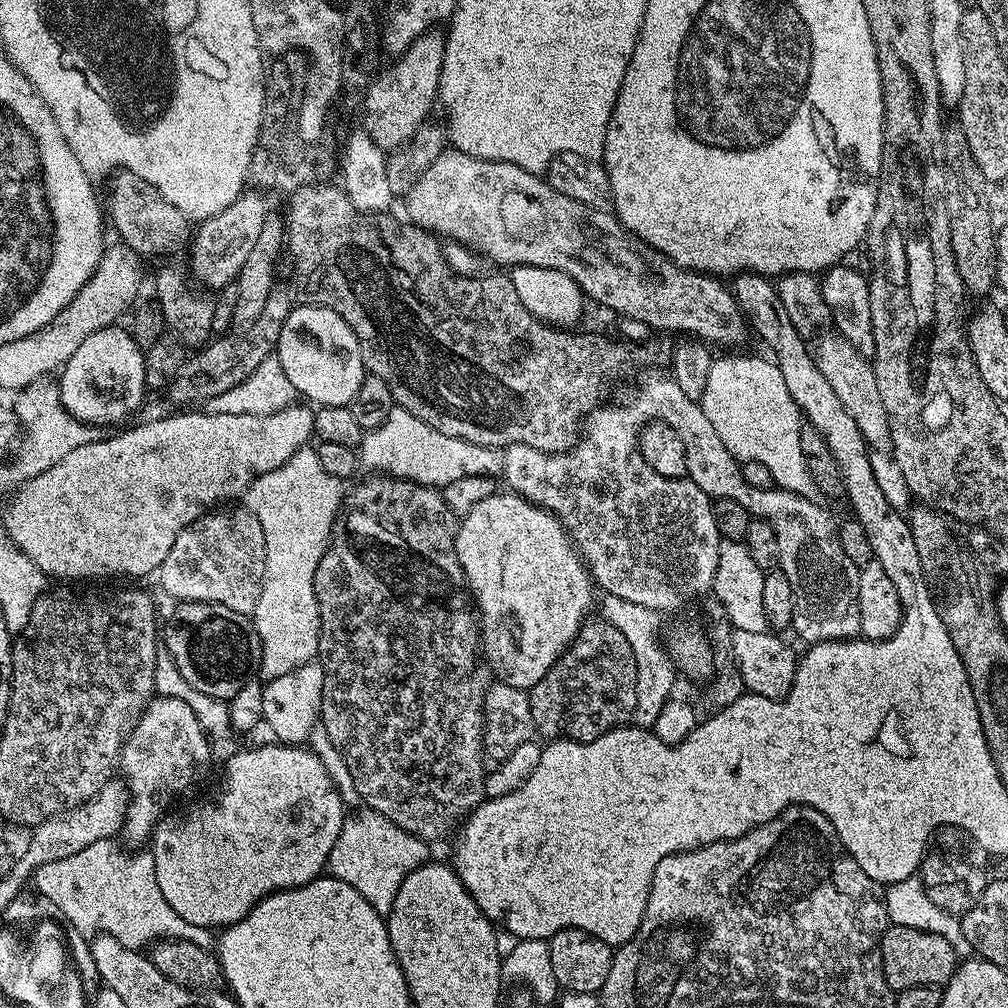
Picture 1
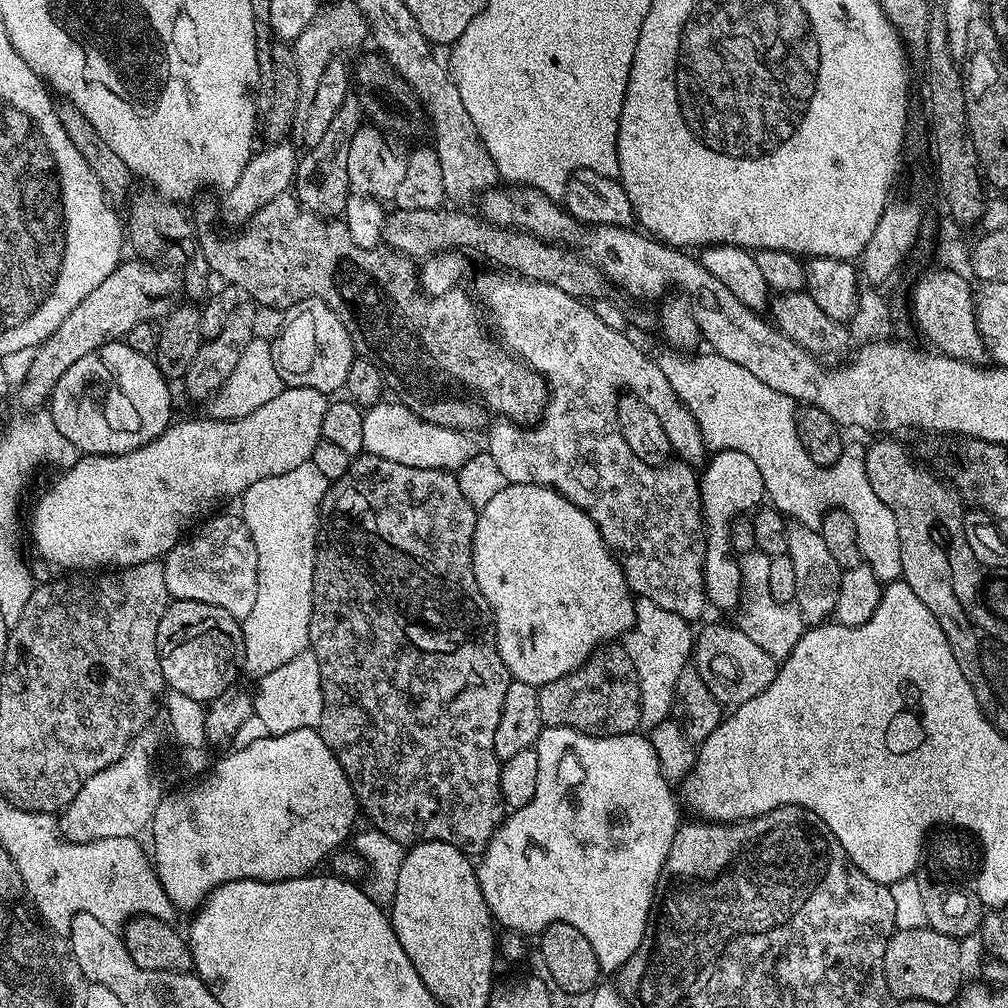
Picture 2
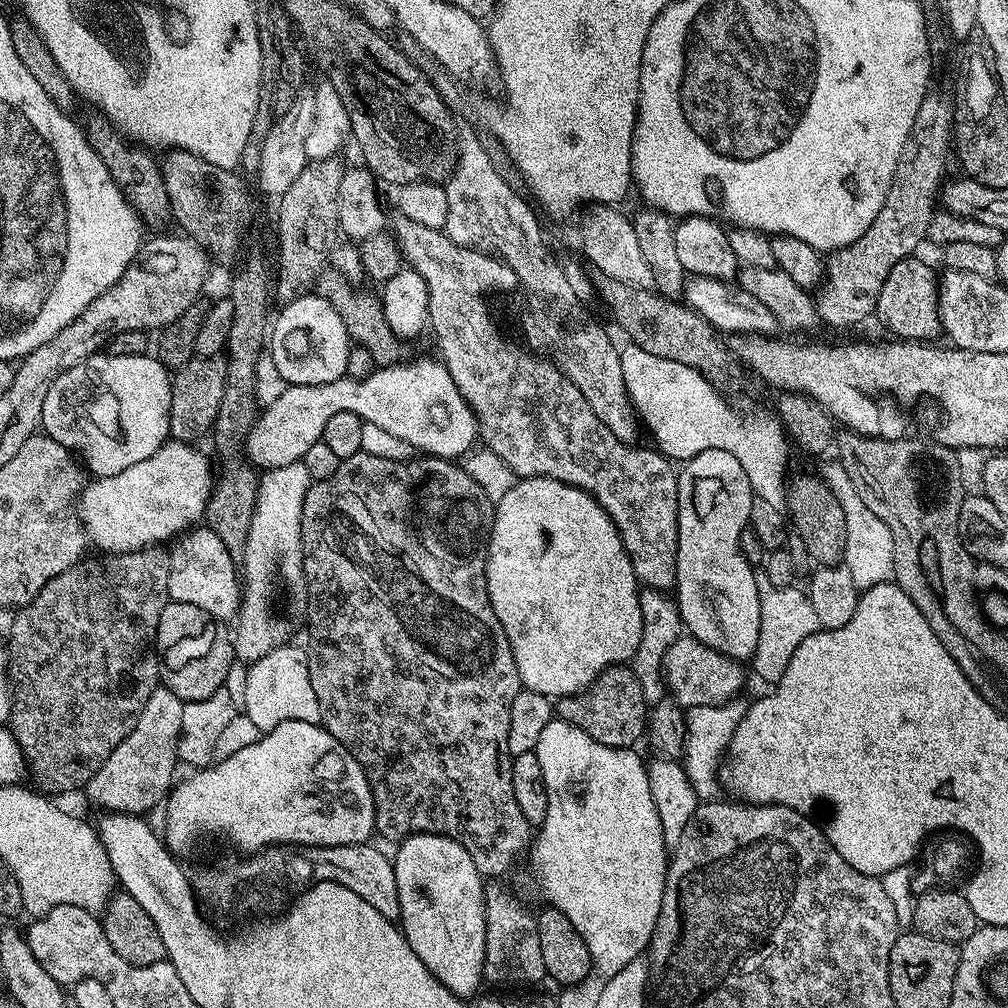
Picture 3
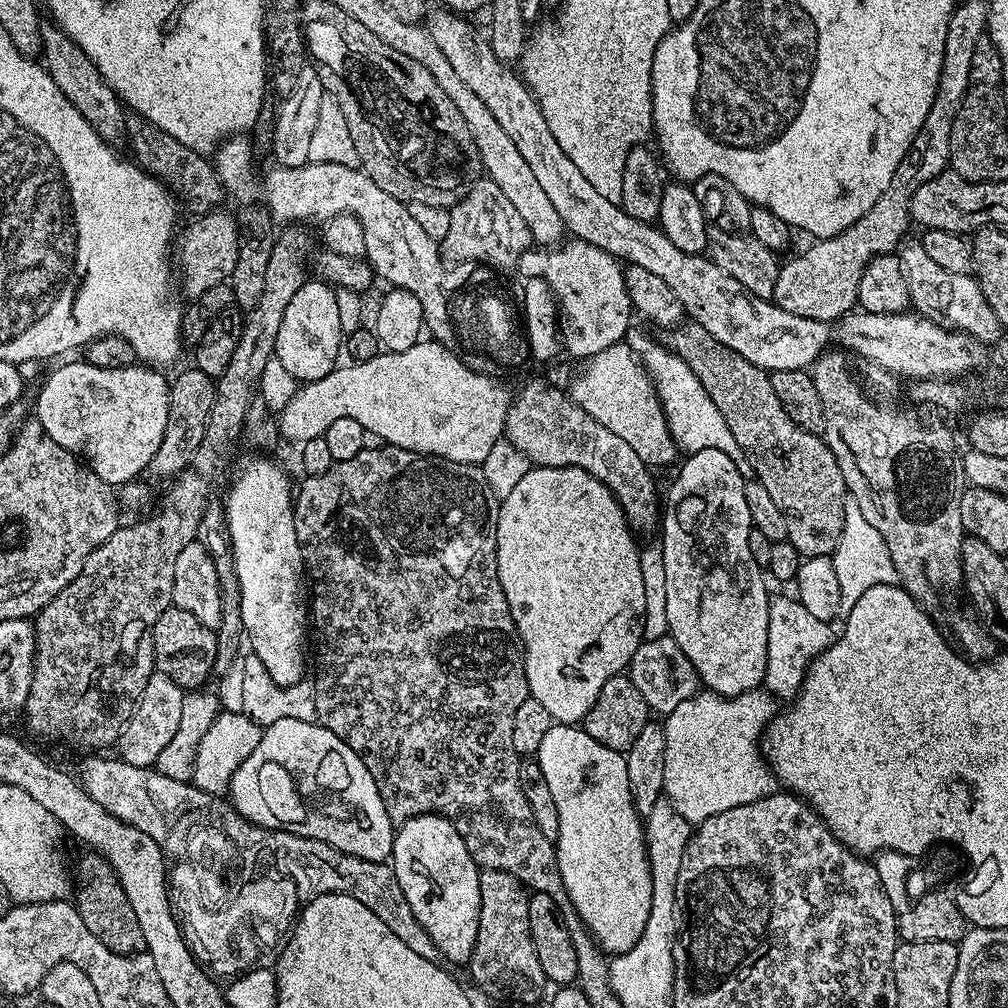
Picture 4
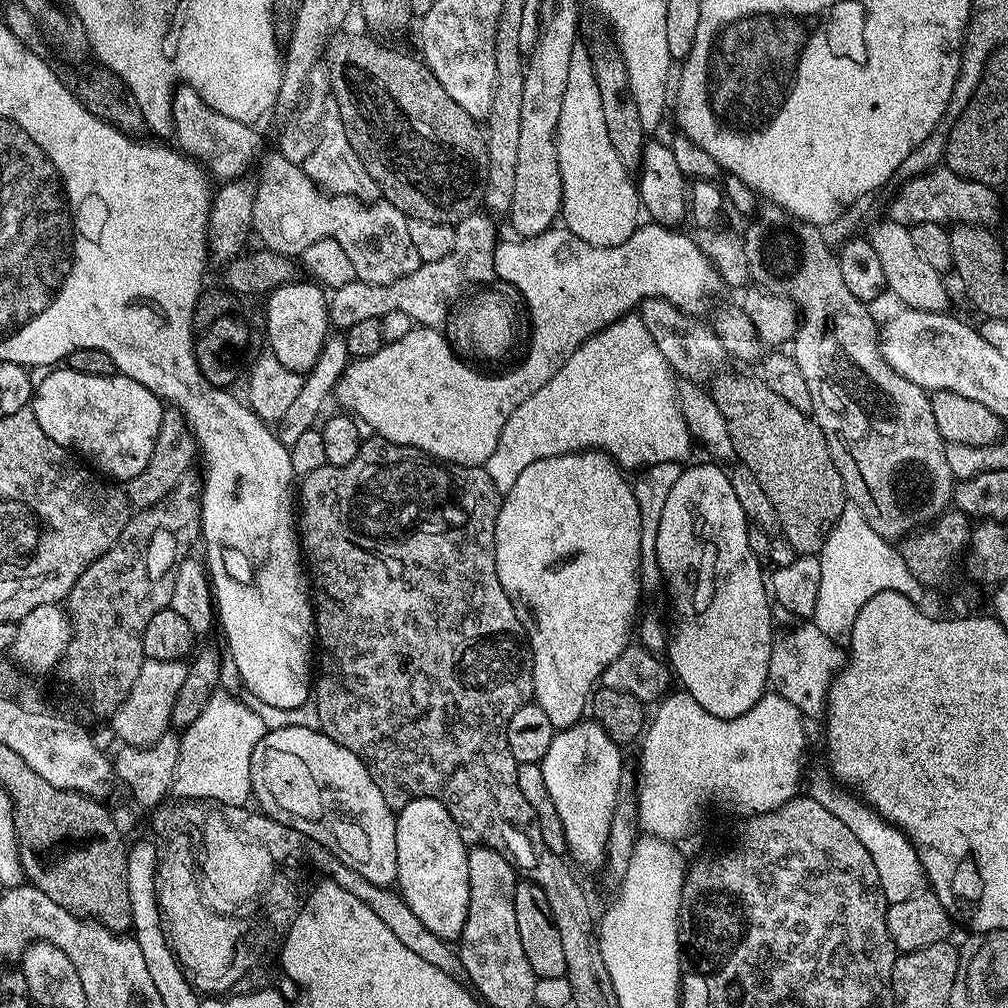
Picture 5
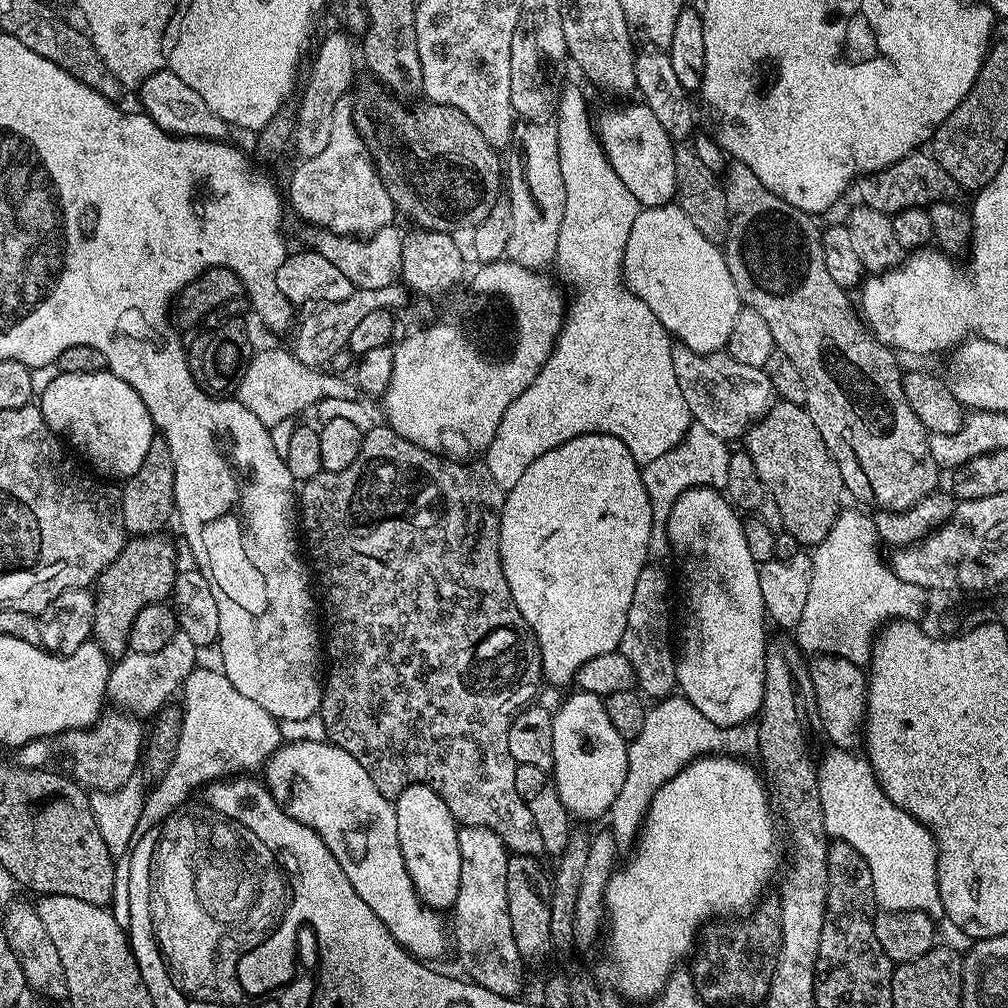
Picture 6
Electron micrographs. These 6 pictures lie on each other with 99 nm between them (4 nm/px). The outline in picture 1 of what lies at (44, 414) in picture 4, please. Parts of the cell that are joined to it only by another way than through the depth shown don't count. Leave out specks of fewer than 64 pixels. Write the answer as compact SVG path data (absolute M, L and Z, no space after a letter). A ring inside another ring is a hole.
M120 326L99 328L65 362L59 373L60 401L71 416L84 424L116 424L140 408L144 400L144 352Z

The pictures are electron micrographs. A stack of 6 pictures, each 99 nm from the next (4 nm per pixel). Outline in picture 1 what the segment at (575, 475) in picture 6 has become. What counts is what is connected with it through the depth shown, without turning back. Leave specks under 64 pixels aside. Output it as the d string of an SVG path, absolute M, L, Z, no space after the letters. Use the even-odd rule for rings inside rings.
M500 490L490 498L484 499L483 502L478 502L478 506L474 506L474 510L470 510L470 514L466 514L459 521L456 530L456 553L458 554L458 562L464 567L464 575L468 578L470 595L474 601L475 611L478 613L482 652L483 655L484 652L488 655L486 660L490 665L491 675L501 684L509 684L510 686L518 686L519 688L530 690L548 673L550 666L554 666L556 659L572 645L578 630L585 620L589 619L591 612L588 611L591 608L593 611L594 608L594 600L592 604L593 577L584 560L578 555L572 537L568 534L568 529L561 523L559 518L546 509L532 504L521 495L515 495L508 490Z

